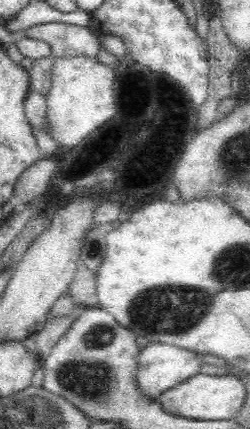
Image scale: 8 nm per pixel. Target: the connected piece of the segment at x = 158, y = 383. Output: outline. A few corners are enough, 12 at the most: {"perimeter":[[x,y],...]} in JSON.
{"perimeter":[[162,342],[137,356],[150,400],[198,374],[199,354]]}

